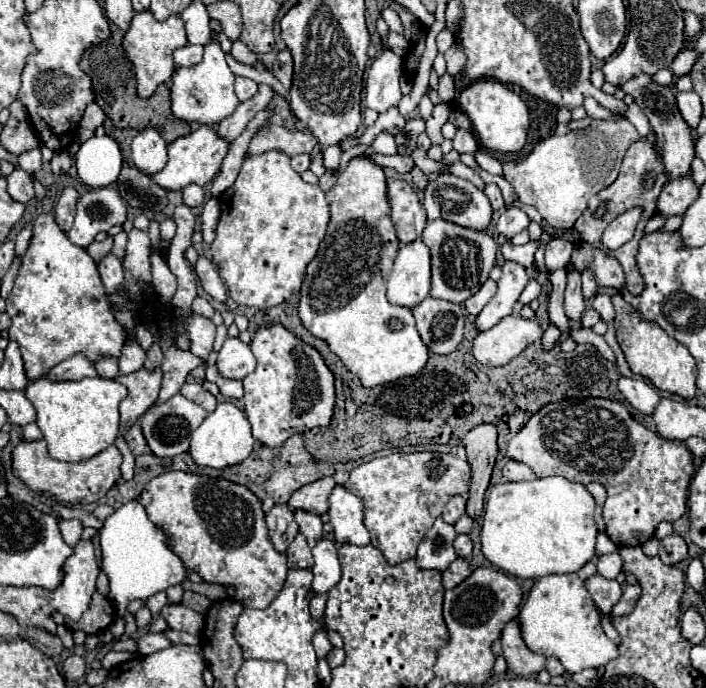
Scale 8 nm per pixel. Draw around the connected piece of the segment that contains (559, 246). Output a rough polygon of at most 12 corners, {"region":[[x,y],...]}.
{"region":[[553,238],[545,248],[547,270],[565,268],[573,244]]}

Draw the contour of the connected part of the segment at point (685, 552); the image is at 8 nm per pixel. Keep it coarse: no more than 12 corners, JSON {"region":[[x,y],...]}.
{"region":[[681,536],[661,540],[659,558],[665,564],[679,564],[689,556]]}

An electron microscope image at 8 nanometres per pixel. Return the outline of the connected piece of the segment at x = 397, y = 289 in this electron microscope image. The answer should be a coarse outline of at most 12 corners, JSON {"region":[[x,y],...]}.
{"region":[[399,248],[387,300],[415,308],[429,296],[429,250]]}

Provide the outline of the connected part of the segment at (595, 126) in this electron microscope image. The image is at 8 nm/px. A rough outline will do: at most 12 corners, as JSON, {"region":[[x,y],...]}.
{"region":[[627,118],[541,140],[503,164],[519,200],[571,228],[615,182]]}

